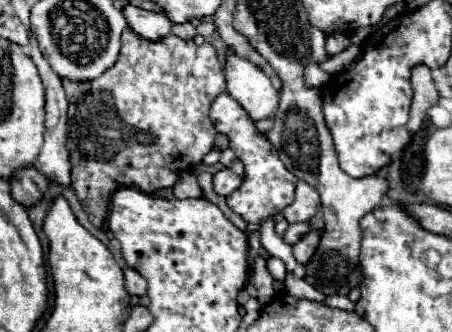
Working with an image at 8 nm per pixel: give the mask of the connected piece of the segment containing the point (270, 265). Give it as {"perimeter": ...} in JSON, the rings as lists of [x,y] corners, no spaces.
{"perimeter":[[[268,258],[266,268],[268,268],[268,272],[270,272],[270,276],[272,276],[274,280],[284,282],[284,278],[286,278],[286,266],[284,266],[282,260],[278,260],[278,258]]]}

